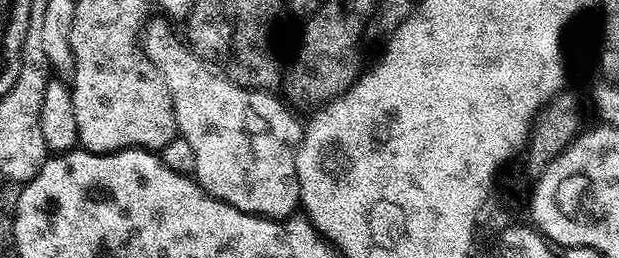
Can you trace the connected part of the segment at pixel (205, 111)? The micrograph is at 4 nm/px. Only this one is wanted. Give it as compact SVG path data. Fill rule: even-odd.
M151 18L145 24L140 42L152 65L156 65L168 85L174 116L178 122L178 135L188 141L188 145L192 145L196 153L194 175L198 186L207 195L240 209L245 215L260 215L264 219L279 221L293 216L300 207L296 152L302 144L303 124L298 124L297 117L290 115L291 108L281 98L274 99L278 97L264 91L250 91L247 87L233 83L191 51L185 42L179 39L178 43L173 29L170 28L173 26L163 18L157 18Z

